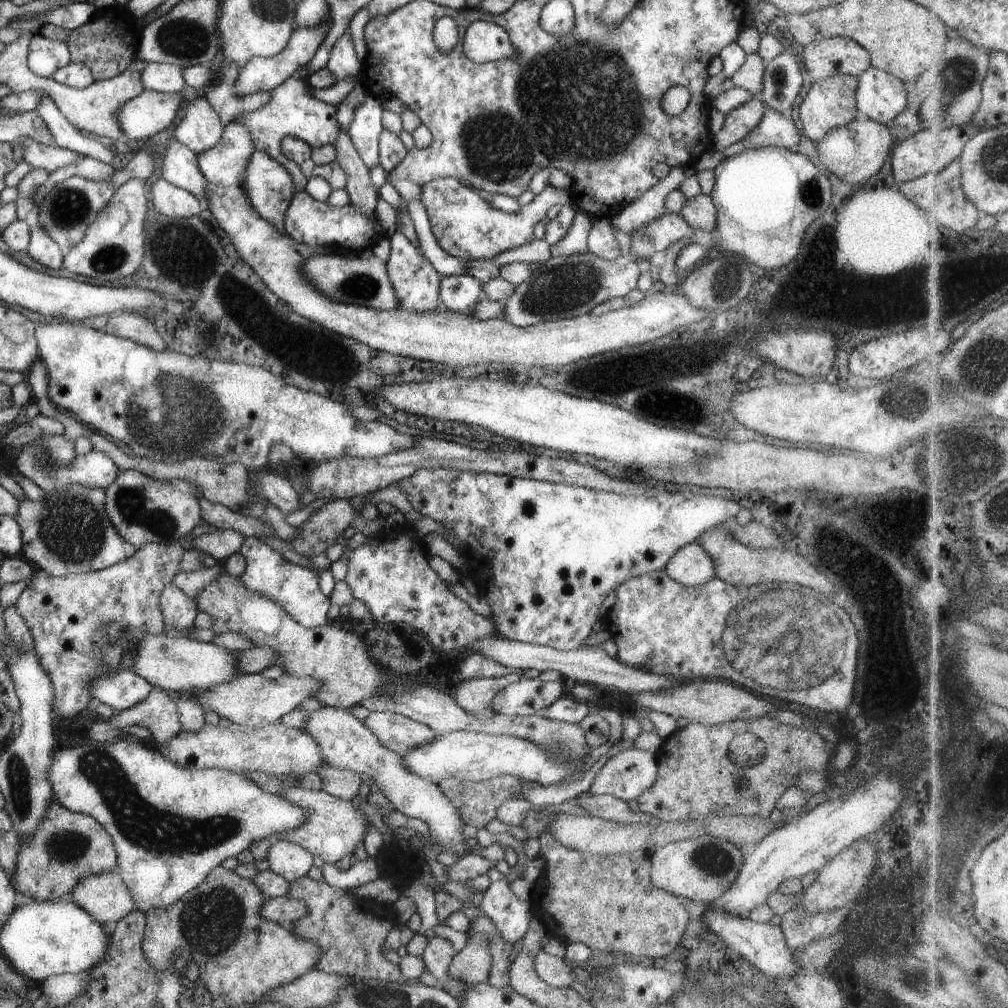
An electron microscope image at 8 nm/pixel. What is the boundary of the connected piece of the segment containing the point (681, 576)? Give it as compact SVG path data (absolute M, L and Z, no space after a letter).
M690 542L679 547L665 564L665 572L671 580L683 586L695 586L713 578L715 564L699 544Z

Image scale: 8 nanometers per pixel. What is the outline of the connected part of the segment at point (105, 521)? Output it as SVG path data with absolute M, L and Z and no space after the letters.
M69 484L59 493L44 492L41 501L25 496L17 500L17 514L13 516L22 531L21 555L34 569L41 569L49 576L62 577L98 571L129 558L135 548L123 540L105 512L104 491L95 486Z

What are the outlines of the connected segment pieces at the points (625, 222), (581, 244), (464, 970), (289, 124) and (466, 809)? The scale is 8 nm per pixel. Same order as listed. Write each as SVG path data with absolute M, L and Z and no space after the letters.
M672 166L665 178L658 178L655 186L645 190L639 198L629 202L621 211L615 212L607 222L612 228L621 230L623 234L631 234L633 230L641 228L647 222L653 222L661 218L663 214L669 214L663 206L666 194L672 190L681 189L683 182L693 173L682 166Z
M574 209L574 214L573 222L571 222L567 234L559 242L550 244L551 257L567 258L567 256L573 256L573 254L583 254L588 250L586 240L589 228L591 228L590 216L587 212L577 209Z
M475 932L466 938L465 947L451 958L447 972L451 978L467 984L485 983L490 966L491 956L487 938Z
M291 73L291 76L285 82L281 82L279 86L271 90L269 100L261 108L251 112L243 112L241 116L237 116L234 120L234 122L243 122L243 126L247 128L251 140L253 140L255 149L263 150L264 153L267 153L271 158L275 158L287 170L287 174L291 178L291 186L295 188L295 193L304 190L306 178L297 164L283 156L283 152L279 148L279 142L285 137L297 138L297 140L303 140L312 150L325 144L334 145L335 140L337 140L337 132L339 132L336 105L313 98L307 92L308 85L306 80L299 80L299 78L295 78L295 73Z
M502 774L479 782L458 781L457 778L443 778L437 785L439 792L449 799L451 806L455 806L455 810L459 812L459 818L461 818L462 822L483 831L485 824L495 818L497 808L507 798L523 799L521 793L521 785L523 783L527 782L523 782L516 776Z

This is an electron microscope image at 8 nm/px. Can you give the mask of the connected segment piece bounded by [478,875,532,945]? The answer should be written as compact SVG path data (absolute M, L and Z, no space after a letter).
M506 876L490 882L479 902L479 910L496 926L501 938L512 945L527 930L531 915L531 903L513 896Z

